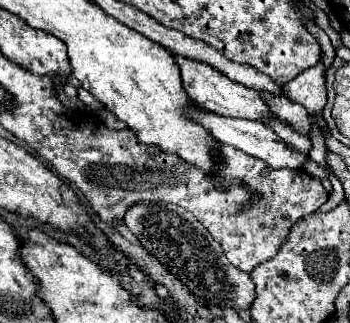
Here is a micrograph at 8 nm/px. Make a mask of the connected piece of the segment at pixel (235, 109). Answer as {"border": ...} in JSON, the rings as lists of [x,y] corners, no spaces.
{"border":[[[176,56],[176,62],[182,70],[182,86],[188,94],[188,98],[192,102],[196,102],[198,106],[204,106],[204,110],[212,110],[214,114],[220,114],[220,116],[260,120],[260,122],[278,118],[268,108],[268,104],[264,102],[260,92],[248,90],[246,86],[240,86],[238,82],[228,82],[228,78],[224,78],[222,74],[216,74],[216,70],[212,70],[212,66],[204,66],[204,62],[188,62],[188,58],[180,58],[180,56]]]}

